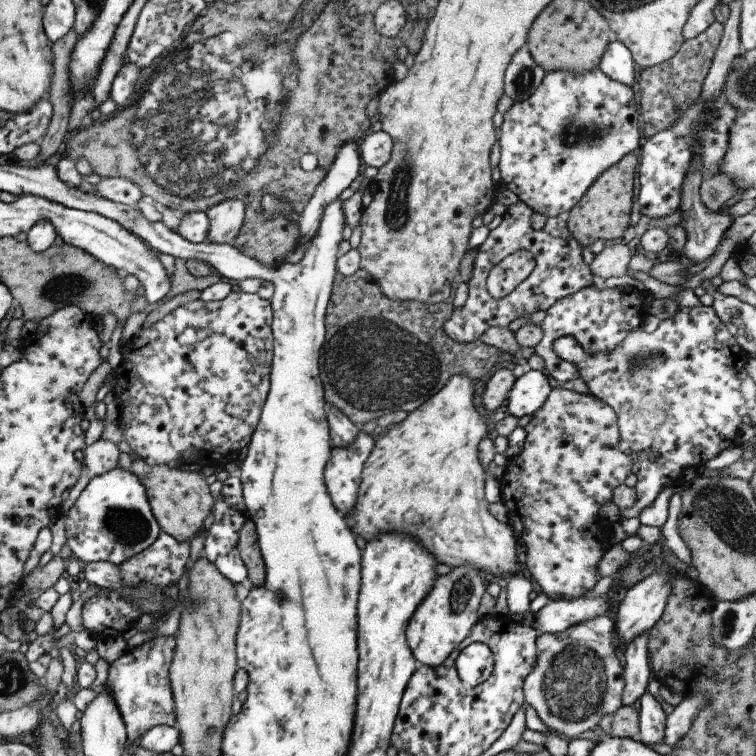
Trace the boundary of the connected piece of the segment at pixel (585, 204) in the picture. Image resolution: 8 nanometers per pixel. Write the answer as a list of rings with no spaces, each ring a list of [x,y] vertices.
[[[634,152],[628,153],[614,166],[605,170],[584,196],[570,211],[567,227],[583,246],[591,246],[595,240],[620,240],[629,226],[632,200],[634,200],[634,174],[639,166],[638,157]]]

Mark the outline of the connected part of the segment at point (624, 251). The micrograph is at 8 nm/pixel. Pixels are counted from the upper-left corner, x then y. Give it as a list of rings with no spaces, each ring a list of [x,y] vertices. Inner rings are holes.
[[[616,243],[612,246],[604,247],[604,249],[594,257],[594,260],[589,265],[593,276],[600,278],[610,278],[610,276],[624,276],[628,272],[628,265],[631,261],[631,256],[635,252],[624,243]]]

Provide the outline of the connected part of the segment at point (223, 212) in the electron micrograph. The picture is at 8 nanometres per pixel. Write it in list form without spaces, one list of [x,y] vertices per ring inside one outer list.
[[[226,198],[205,209],[205,213],[209,218],[208,242],[233,244],[245,219],[245,204],[238,199]]]

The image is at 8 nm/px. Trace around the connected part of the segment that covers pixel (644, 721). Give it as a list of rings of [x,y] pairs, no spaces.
[[[646,691],[640,698],[639,729],[638,740],[650,747],[663,743],[666,713],[662,709],[660,702],[650,691]]]

